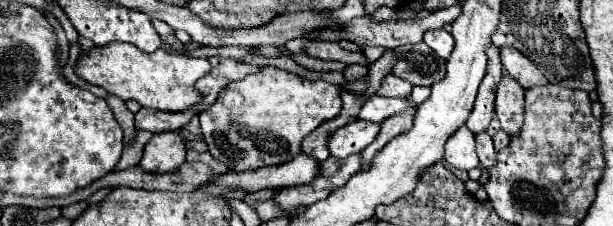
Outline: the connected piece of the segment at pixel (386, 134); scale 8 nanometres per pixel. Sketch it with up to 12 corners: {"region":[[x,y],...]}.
{"region":[[415,112],[379,124],[379,136],[361,152],[363,170],[389,140],[413,126]]}

